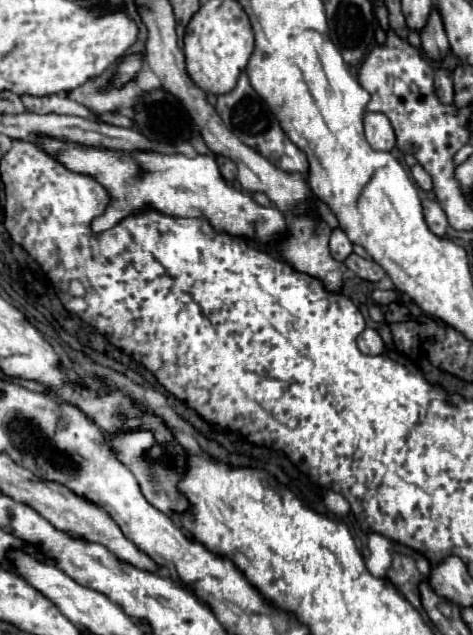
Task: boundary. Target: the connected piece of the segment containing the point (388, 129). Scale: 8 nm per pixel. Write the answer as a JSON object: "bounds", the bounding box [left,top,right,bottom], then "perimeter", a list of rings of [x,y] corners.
{"bounds":[365,112,395,150],"perimeter":[[[375,112],[365,114],[365,136],[375,150],[395,148],[395,132],[385,114],[375,114]]]}

